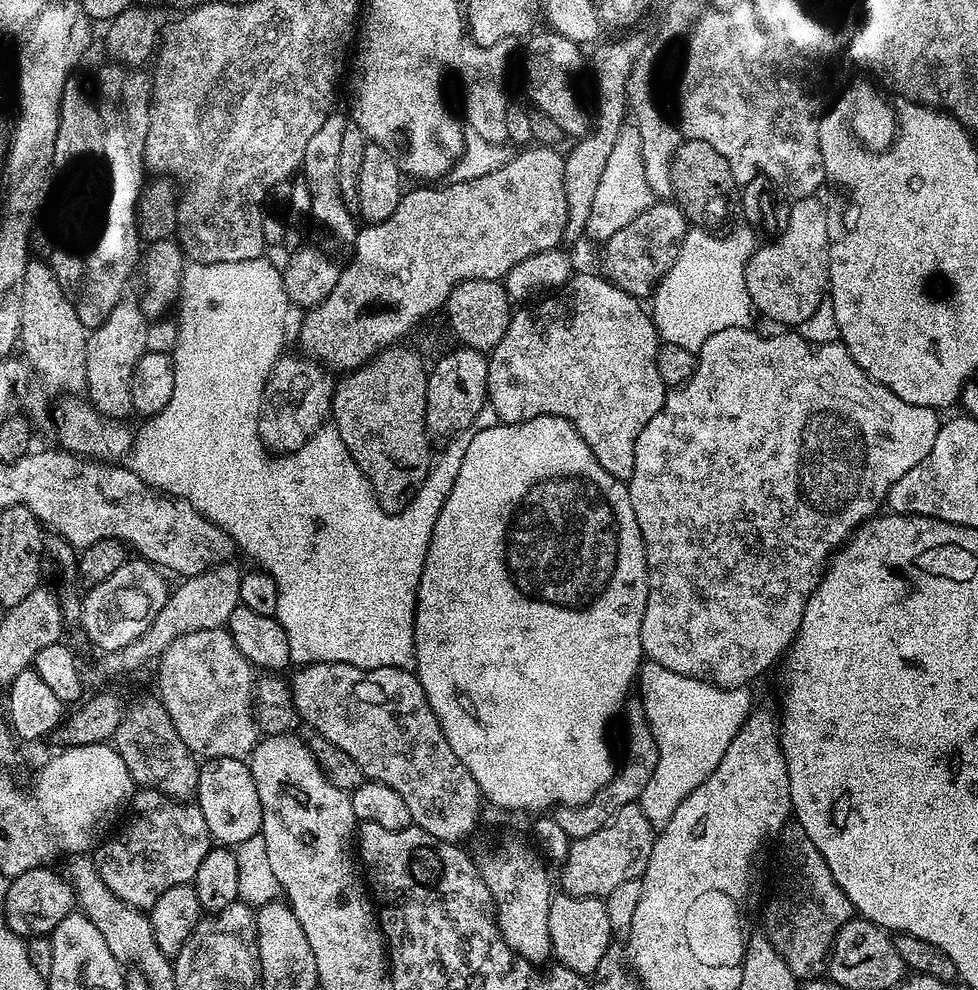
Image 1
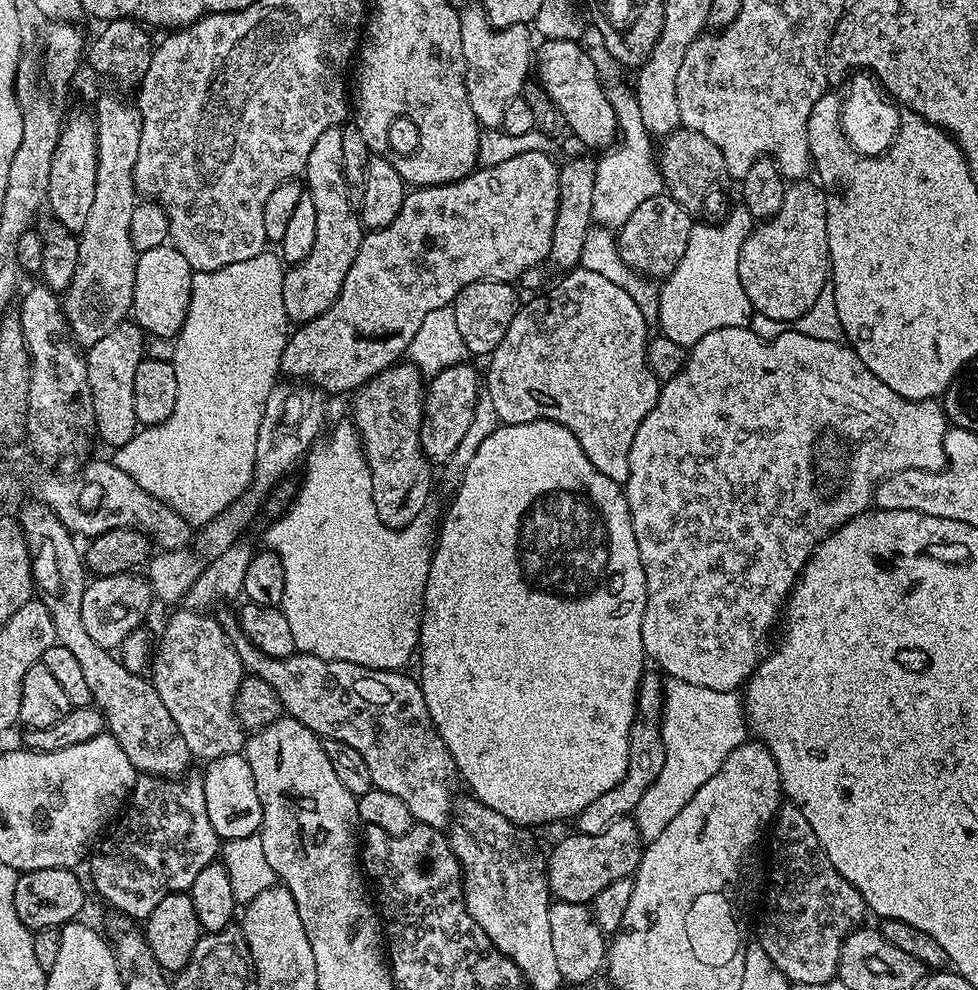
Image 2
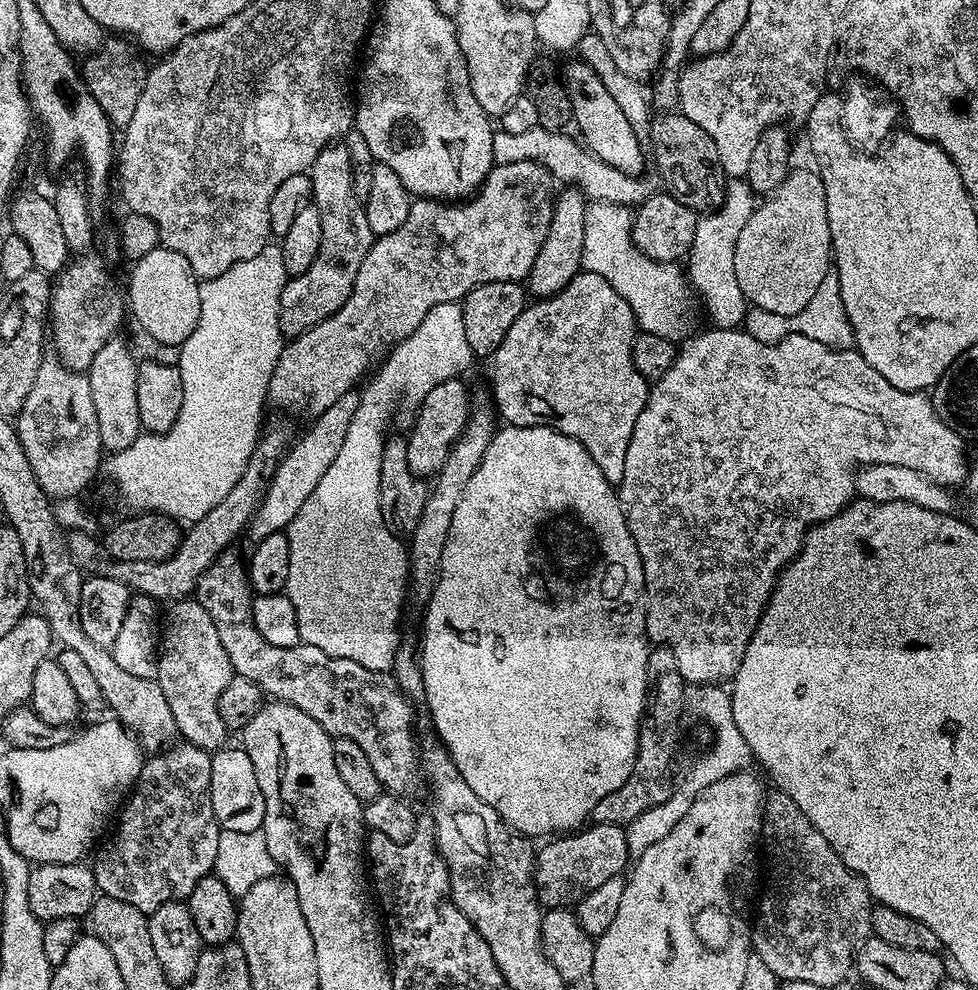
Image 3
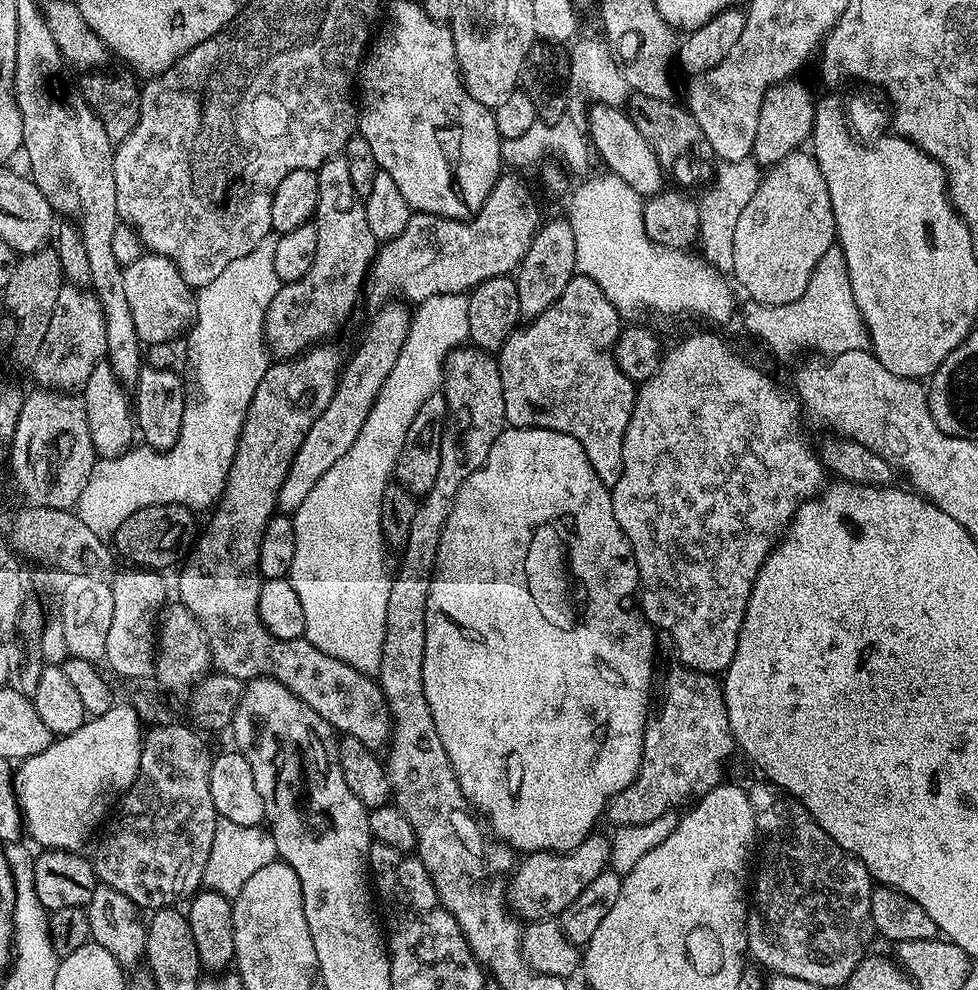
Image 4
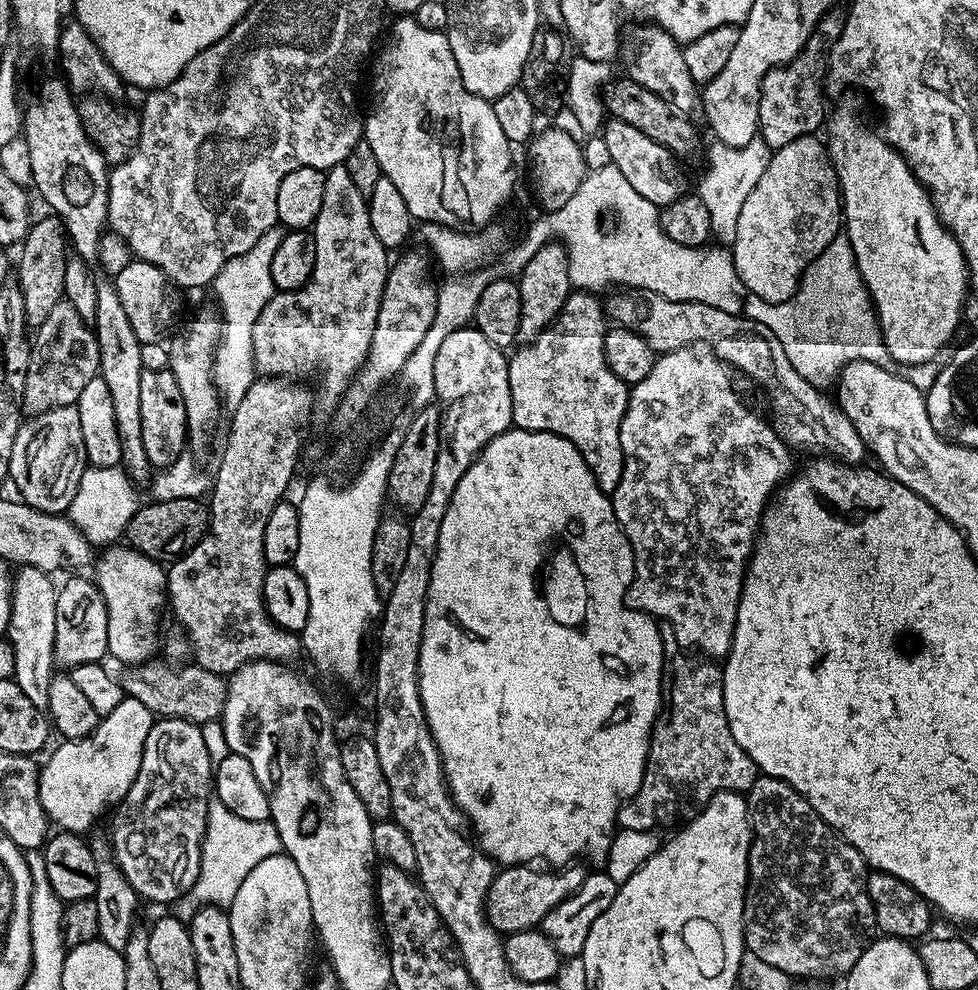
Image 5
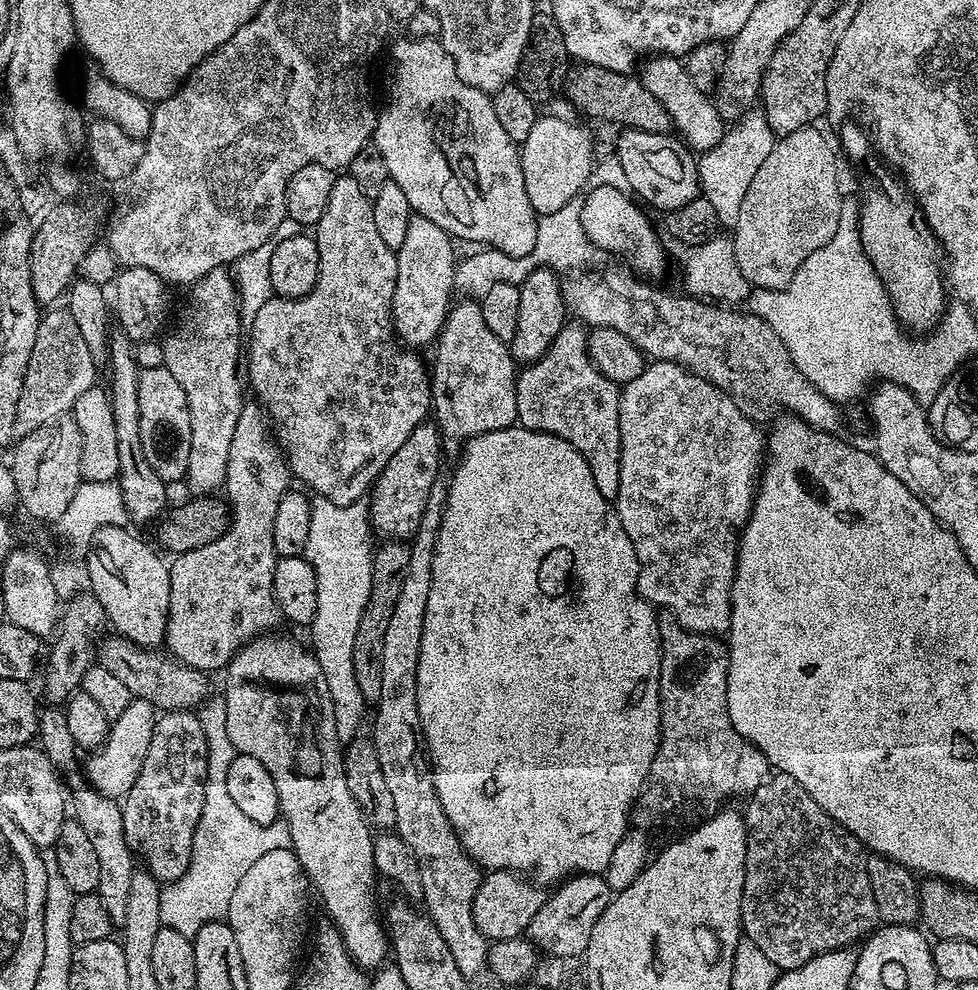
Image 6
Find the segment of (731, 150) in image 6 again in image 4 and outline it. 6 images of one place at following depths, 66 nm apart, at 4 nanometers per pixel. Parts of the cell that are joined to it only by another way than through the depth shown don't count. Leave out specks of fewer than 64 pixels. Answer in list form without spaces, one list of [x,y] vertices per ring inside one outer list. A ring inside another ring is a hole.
[[[749,158],[738,162],[726,160],[717,163],[716,174],[710,187],[703,193],[705,196],[699,197],[698,200],[700,205],[700,239],[698,248],[701,248],[699,251],[702,253],[703,259],[707,260],[721,274],[728,274],[732,271],[734,266],[734,229],[738,226],[738,218],[742,215],[742,210],[746,210],[746,205],[750,203],[750,198],[754,198],[754,190],[758,190],[762,179],[762,168],[759,168],[754,161],[755,159]]]

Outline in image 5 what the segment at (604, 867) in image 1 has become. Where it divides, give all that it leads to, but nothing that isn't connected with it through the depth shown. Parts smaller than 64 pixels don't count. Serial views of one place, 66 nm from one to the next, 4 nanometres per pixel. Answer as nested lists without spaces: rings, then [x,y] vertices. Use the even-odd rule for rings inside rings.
[[[576,862],[571,866],[560,866],[555,870],[548,870],[552,872],[543,872],[542,869],[536,868],[540,866],[529,866],[526,864],[514,864],[511,866],[504,866],[497,871],[496,877],[492,879],[492,884],[488,888],[488,896],[484,900],[484,910],[488,913],[488,920],[492,925],[496,927],[496,931],[501,934],[507,934],[510,932],[521,932],[522,930],[526,930],[527,928],[536,928],[544,919],[546,918],[546,914],[550,914],[550,910],[554,910],[554,906],[558,906],[558,902],[562,902],[566,899],[570,894],[574,894],[581,886],[584,884],[584,877],[586,875],[586,868],[583,868],[583,863]]]

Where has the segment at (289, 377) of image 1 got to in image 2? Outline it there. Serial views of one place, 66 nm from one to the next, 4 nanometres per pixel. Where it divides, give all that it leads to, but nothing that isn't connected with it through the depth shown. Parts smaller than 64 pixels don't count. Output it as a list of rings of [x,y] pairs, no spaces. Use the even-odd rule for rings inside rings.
[[[307,382],[273,383],[270,398],[266,398],[266,410],[262,414],[262,426],[258,426],[258,438],[254,450],[254,474],[248,488],[229,508],[222,510],[209,524],[195,533],[189,547],[160,550],[146,565],[146,579],[153,597],[164,604],[179,605],[184,595],[198,582],[202,570],[218,554],[226,554],[241,536],[249,531],[248,523],[260,512],[260,507],[273,495],[280,480],[317,443],[316,435],[324,424],[325,393]]]

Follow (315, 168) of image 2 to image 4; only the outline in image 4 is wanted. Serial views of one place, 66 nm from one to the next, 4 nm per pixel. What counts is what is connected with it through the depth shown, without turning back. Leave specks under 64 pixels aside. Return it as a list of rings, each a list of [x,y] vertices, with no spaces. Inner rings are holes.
[[[337,154],[329,158],[320,169],[316,172],[318,178],[318,206],[314,223],[318,230],[318,254],[314,258],[314,266],[310,266],[308,273],[302,278],[298,278],[298,282],[290,282],[289,284],[281,284],[278,294],[274,294],[274,302],[270,302],[268,313],[264,319],[264,342],[268,345],[269,353],[276,358],[291,358],[299,356],[300,353],[308,351],[309,348],[327,341],[332,335],[347,322],[352,316],[352,311],[356,308],[356,303],[362,300],[362,289],[365,287],[368,270],[372,266],[378,251],[378,241],[374,238],[374,234],[370,234],[370,225],[366,223],[366,210],[364,209],[363,199],[354,190],[354,182],[350,182],[350,166],[346,166],[343,155]]]

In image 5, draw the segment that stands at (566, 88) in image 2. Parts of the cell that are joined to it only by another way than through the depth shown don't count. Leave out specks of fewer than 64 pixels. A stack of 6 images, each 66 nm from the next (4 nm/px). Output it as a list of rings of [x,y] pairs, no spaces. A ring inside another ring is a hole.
[[[612,118],[603,125],[603,132],[604,148],[608,151],[607,159],[614,166],[618,166],[618,170],[622,170],[626,182],[630,182],[630,186],[634,186],[634,190],[638,190],[638,194],[642,194],[646,202],[663,206],[677,200],[685,191],[681,161],[672,152],[658,146],[658,142],[642,134],[642,130],[634,130],[634,126]]]

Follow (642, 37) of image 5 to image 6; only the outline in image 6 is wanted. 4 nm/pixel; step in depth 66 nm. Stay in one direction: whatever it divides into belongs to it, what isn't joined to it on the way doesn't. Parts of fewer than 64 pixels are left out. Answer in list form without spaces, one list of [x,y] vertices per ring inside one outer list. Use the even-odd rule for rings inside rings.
[[[656,54],[648,62],[649,64],[645,66],[644,73],[642,73],[646,90],[650,90],[650,94],[654,94],[658,102],[662,102],[662,106],[666,106],[666,114],[670,114],[672,127],[678,133],[679,139],[697,153],[707,152],[722,139],[726,131],[724,120],[720,117],[715,102],[711,100],[713,97],[707,92],[698,90],[698,86],[694,86],[683,59]]]

